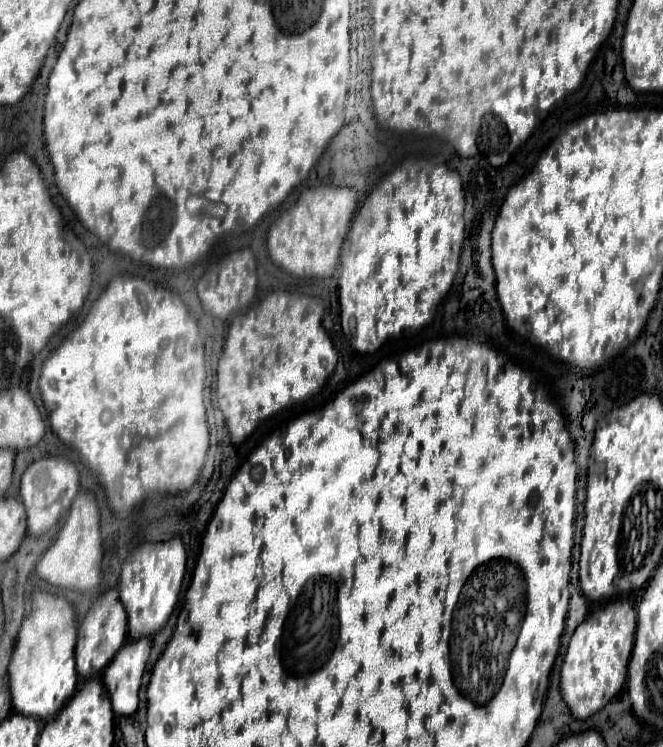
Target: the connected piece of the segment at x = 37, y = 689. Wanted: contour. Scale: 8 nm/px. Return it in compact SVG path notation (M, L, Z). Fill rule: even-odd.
M35 591L31 603L33 615L23 621L9 663L11 699L15 711L21 715L53 719L77 689L77 669L73 659L77 623L73 607L65 599Z

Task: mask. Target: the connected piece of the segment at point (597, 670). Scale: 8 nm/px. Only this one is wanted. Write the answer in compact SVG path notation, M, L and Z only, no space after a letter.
M611 601L593 611L573 633L561 667L561 695L575 719L587 719L603 709L623 687L633 649L637 613L629 601Z

